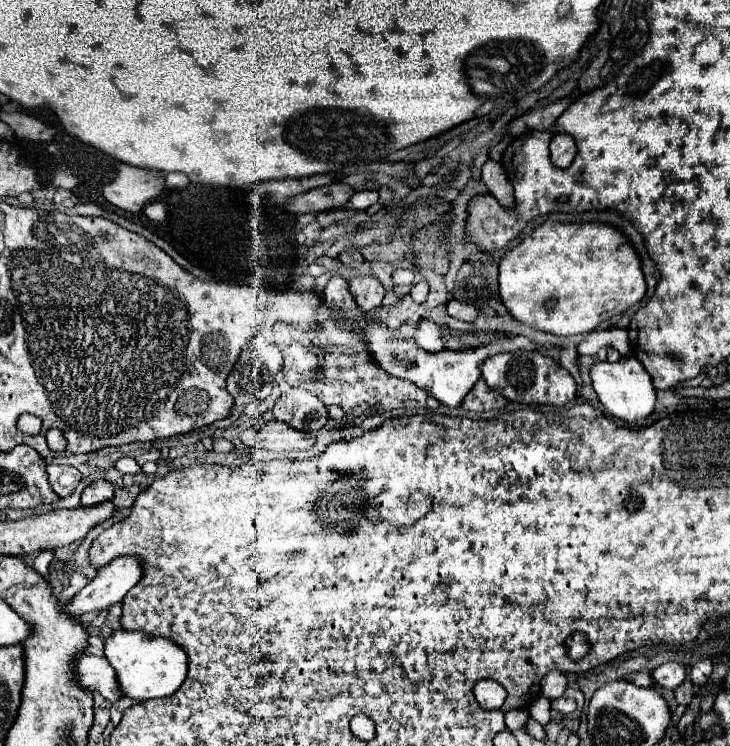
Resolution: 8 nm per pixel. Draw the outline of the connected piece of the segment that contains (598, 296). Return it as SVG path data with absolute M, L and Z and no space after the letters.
M544 222L518 246L506 252L500 260L500 300L510 316L530 328L550 332L556 336L588 334L600 322L620 316L630 306L638 304L646 294L640 260L628 240L606 224L560 224Z

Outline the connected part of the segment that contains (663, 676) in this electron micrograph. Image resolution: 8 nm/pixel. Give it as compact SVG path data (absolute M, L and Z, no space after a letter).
M668 662L668 664L662 664L658 666L654 672L652 672L652 678L664 686L664 688L670 688L674 690L676 686L680 686L686 678L686 666L680 664L680 662Z

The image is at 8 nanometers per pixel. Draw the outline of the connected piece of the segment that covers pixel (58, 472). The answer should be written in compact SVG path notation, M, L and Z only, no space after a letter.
M50 464L46 468L46 472L48 472L48 480L50 480L52 490L58 496L62 496L62 498L64 496L70 496L76 490L76 486L78 486L78 482L82 478L82 474L76 468L72 468L72 466L56 466L56 464Z

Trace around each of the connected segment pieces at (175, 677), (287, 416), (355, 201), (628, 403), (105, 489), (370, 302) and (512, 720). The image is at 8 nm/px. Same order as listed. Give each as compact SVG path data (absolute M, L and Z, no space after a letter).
M116 630L106 640L104 654L108 654L108 662L116 672L122 696L136 702L170 696L186 678L186 654L182 652L182 648L178 648L178 644L168 642L166 638L146 636L144 632Z
M294 388L278 398L274 418L294 426L296 430L314 432L326 424L328 408L314 394Z
M360 190L342 206L344 210L366 210L370 204L376 202L376 190Z
M628 358L624 362L598 362L590 370L590 378L598 394L598 400L614 418L622 422L638 422L654 412L656 390L652 386L650 374L642 368L642 364L638 364L638 360Z
M96 480L84 488L80 504L82 506L94 506L94 504L100 504L100 502L106 502L112 498L114 498L114 486L108 480Z
M358 276L350 280L350 294L362 312L370 312L382 304L384 286L374 276Z
M510 710L510 712L506 714L506 726L508 726L510 730L526 728L526 724L528 724L528 718L530 718L528 710Z

